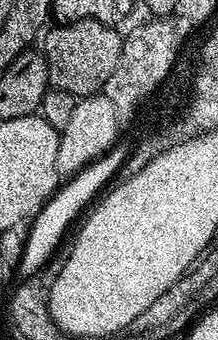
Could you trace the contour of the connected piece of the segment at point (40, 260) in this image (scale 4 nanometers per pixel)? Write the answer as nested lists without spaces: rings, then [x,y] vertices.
[[[116,142],[108,152],[88,163],[75,176],[68,178],[52,195],[30,222],[31,231],[25,241],[19,261],[19,277],[27,278],[43,270],[62,241],[69,225],[94,202],[94,199],[114,180],[115,174],[131,154],[132,144]]]

